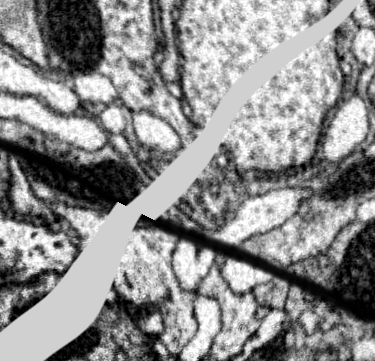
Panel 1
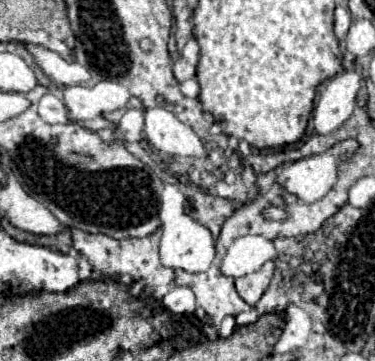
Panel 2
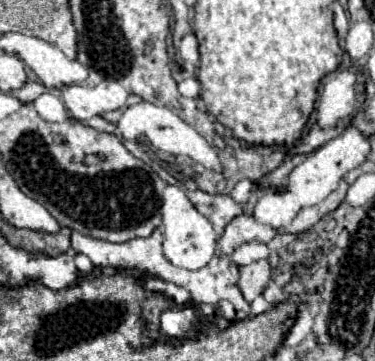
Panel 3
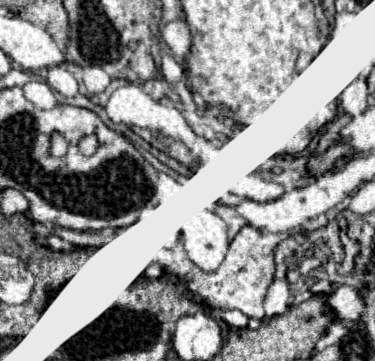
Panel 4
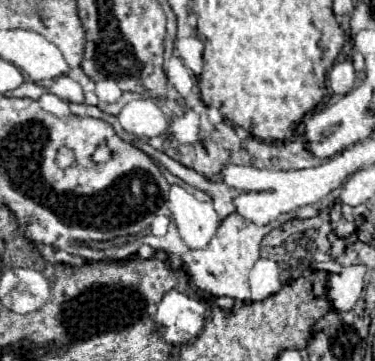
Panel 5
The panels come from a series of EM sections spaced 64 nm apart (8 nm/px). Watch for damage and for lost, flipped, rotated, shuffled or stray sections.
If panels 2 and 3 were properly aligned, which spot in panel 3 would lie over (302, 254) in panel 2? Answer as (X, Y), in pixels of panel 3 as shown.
(302, 254)

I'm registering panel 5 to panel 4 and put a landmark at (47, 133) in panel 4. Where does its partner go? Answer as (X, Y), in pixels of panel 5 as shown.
(58, 144)

